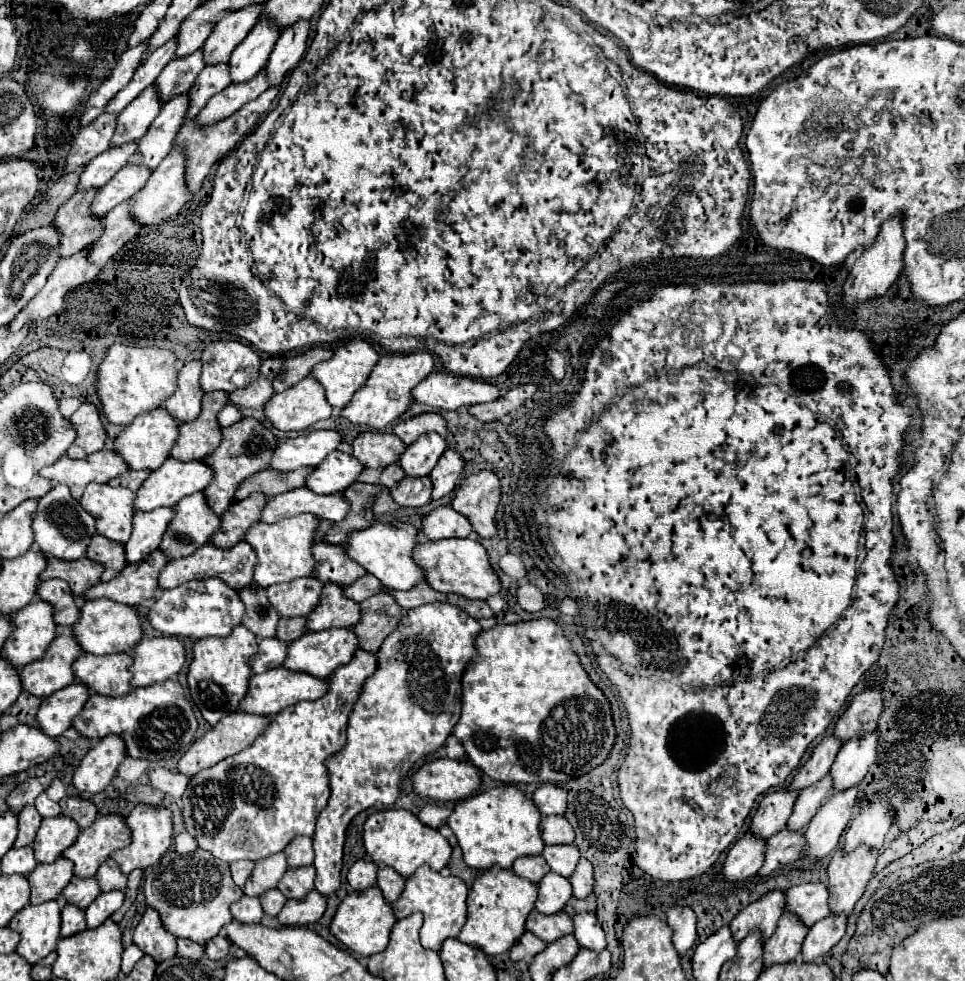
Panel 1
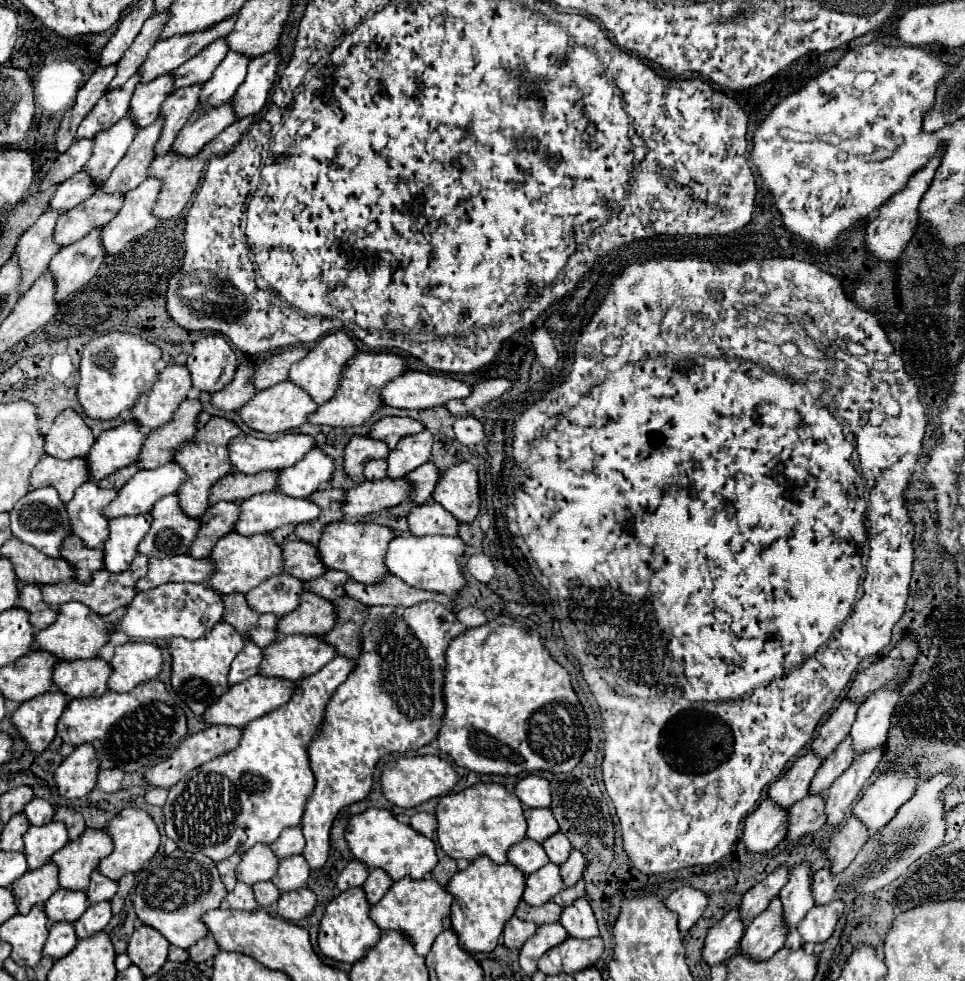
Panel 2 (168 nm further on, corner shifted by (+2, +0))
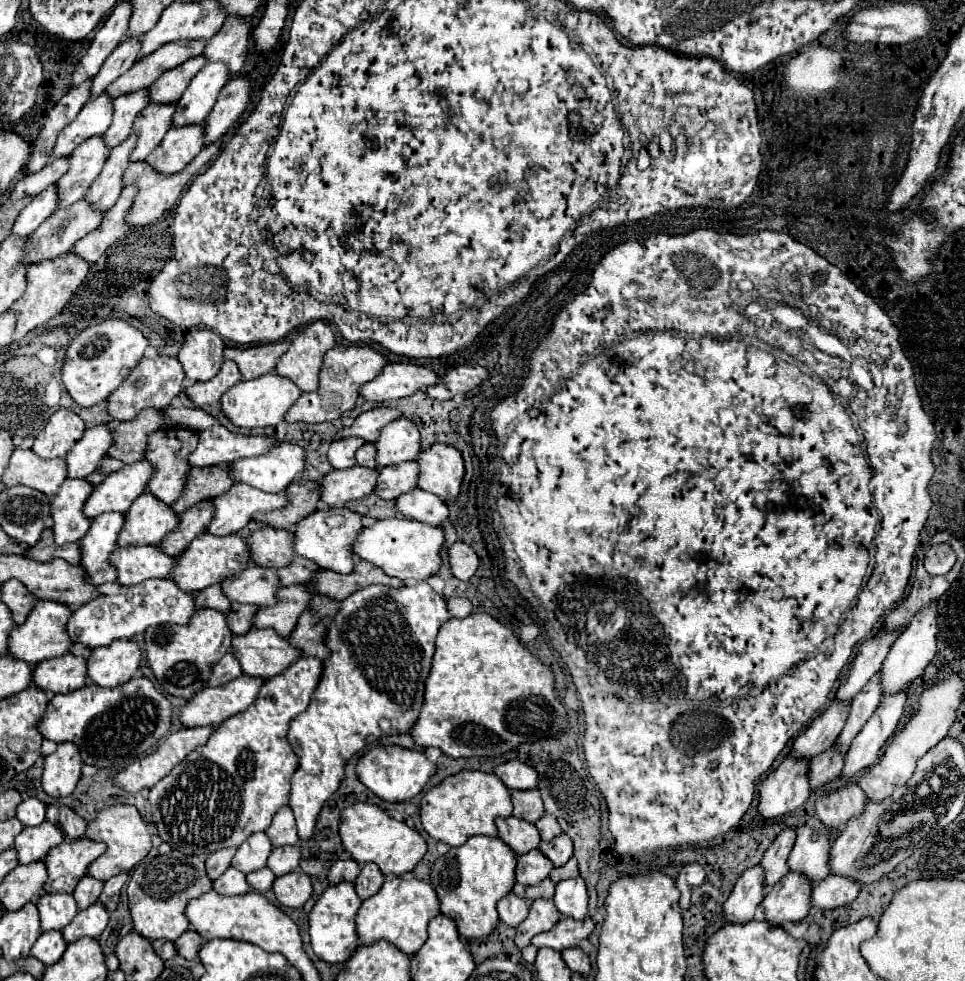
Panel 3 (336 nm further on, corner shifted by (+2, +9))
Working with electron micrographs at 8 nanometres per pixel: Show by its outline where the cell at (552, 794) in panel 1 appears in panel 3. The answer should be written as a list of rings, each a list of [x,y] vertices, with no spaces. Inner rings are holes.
[[[516,759],[496,765],[494,775],[512,791],[514,789],[534,789],[536,783],[538,783],[536,771],[530,765],[520,763]]]

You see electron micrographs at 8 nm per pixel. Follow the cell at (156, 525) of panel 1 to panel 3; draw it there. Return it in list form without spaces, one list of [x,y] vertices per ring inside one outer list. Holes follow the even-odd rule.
[[[104,513],[90,521],[88,535],[78,541],[80,545],[80,567],[88,573],[86,579],[92,585],[102,585],[108,581],[116,581],[116,571],[110,567],[108,559],[112,551],[118,547],[116,537],[124,525],[124,515],[120,513]]]

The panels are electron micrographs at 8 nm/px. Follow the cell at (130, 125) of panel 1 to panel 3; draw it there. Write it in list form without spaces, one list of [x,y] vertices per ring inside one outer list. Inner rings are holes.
[[[92,137],[68,157],[70,167],[68,171],[58,179],[58,195],[60,195],[60,207],[68,207],[84,197],[88,191],[88,185],[100,175],[104,161],[108,157],[110,149],[102,141],[102,137]]]

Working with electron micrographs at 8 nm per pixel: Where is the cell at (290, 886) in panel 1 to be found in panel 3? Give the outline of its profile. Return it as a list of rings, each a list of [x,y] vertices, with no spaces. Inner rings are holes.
[[[286,845],[286,847],[274,847],[268,857],[268,867],[276,877],[292,873],[298,869],[300,863],[300,849]]]

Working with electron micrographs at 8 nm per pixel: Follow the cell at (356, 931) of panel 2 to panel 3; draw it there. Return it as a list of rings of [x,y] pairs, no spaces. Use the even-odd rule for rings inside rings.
[[[342,881],[338,885],[330,885],[314,903],[308,923],[310,923],[310,943],[312,951],[326,963],[346,963],[354,951],[358,949],[358,935],[356,935],[356,911],[360,909],[360,899],[354,891],[354,885]]]

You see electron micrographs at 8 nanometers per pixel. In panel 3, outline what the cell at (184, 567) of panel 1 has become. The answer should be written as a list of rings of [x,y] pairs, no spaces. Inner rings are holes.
[[[156,545],[148,547],[116,547],[112,553],[110,565],[118,573],[120,585],[136,585],[146,579],[164,579],[170,577],[172,567],[176,559],[162,553],[162,549]]]

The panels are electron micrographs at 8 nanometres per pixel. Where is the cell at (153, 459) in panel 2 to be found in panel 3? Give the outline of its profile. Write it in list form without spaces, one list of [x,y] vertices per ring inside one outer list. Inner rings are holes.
[[[156,409],[140,411],[136,419],[124,421],[112,429],[112,447],[108,449],[108,457],[120,459],[122,463],[136,463],[144,455],[146,439],[152,431],[164,427],[162,413]]]

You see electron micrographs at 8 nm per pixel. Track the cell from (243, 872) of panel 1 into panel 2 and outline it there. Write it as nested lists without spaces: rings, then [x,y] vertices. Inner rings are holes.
[[[230,856],[230,858],[226,858],[224,862],[220,862],[218,864],[218,872],[220,872],[220,876],[222,876],[222,882],[226,884],[226,888],[228,890],[232,890],[234,886],[236,886],[236,866],[240,864],[240,856]]]

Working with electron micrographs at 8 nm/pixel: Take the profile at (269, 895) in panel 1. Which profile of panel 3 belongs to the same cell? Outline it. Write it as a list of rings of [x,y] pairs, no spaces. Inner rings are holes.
[[[264,867],[264,869],[258,869],[258,871],[252,871],[252,873],[248,873],[246,875],[246,881],[248,881],[248,885],[254,889],[254,891],[268,891],[270,887],[272,887],[272,883],[274,883],[274,873],[268,869],[268,867]]]

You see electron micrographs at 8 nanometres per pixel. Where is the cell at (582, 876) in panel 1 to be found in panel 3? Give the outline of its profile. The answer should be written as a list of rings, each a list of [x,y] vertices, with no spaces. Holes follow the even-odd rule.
[[[562,833],[558,835],[558,839],[552,839],[552,841],[542,841],[540,847],[538,847],[556,867],[564,865],[570,857],[572,857],[572,839]]]

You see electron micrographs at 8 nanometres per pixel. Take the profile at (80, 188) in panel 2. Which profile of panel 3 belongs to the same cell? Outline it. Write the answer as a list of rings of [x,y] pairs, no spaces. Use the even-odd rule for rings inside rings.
[[[50,185],[46,191],[42,191],[40,195],[36,195],[24,209],[22,213],[16,217],[14,227],[12,227],[12,235],[26,239],[28,235],[32,235],[48,215],[54,213],[58,205],[58,195],[56,195],[56,185]]]

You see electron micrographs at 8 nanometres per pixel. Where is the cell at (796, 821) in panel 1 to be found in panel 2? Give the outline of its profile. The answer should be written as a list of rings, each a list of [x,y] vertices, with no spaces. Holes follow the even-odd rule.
[[[848,736],[838,748],[836,752],[832,752],[832,756],[828,756],[828,760],[822,762],[822,766],[818,768],[812,784],[810,784],[810,794],[824,794],[824,790],[828,790],[832,786],[832,782],[852,764],[852,738]]]

